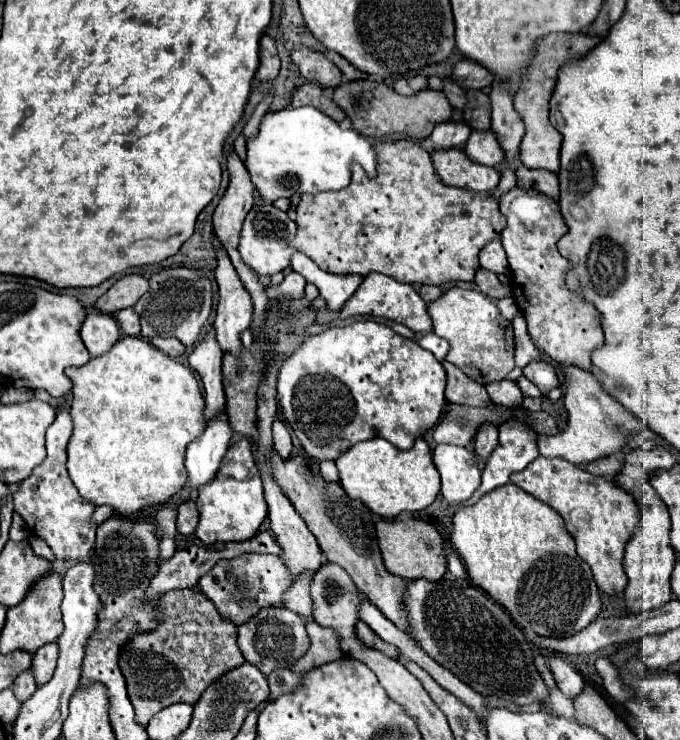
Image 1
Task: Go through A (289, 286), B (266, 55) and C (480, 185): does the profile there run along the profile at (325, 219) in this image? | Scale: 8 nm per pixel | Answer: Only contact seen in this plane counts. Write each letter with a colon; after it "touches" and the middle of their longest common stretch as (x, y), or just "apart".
A: apart
B: apart
C: touches (453, 186)

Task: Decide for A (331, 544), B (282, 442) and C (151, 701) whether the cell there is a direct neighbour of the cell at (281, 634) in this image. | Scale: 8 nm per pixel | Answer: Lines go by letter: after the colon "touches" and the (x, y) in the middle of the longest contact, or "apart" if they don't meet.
A: apart
B: apart
C: touches (238, 645)

